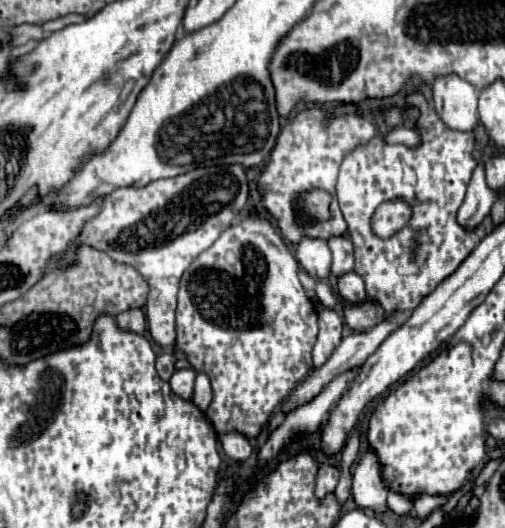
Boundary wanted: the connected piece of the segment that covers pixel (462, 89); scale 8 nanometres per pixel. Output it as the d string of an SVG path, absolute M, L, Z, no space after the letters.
M457 74L437 76L433 82L437 116L453 130L475 130L479 124L477 90Z

